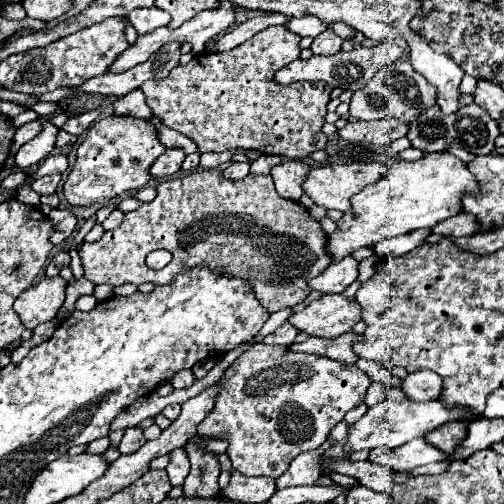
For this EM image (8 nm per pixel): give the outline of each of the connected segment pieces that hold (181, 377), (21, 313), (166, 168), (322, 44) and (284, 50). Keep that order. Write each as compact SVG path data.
M190 369L176 373L176 375L172 377L172 381L170 381L170 385L172 385L174 389L186 389L186 387L190 387L192 383L194 383L194 375L192 375Z
M44 277L30 289L22 291L14 303L14 311L26 329L34 329L56 317L64 303L66 281L62 277Z
M166 149L158 159L156 163L150 167L150 175L160 179L160 177L168 177L176 171L180 171L180 165L184 161L184 151L182 149Z
M328 27L324 33L314 37L310 49L314 55L334 55L342 49L342 39Z
M268 27L230 51L194 55L188 65L174 67L160 83L144 83L140 89L146 95L152 115L158 117L162 125L192 139L200 153L256 149L260 153L274 153L288 159L306 159L310 153L326 147L328 139L320 129L324 125L332 87L324 81L300 81L286 87L272 81L278 69L300 57L298 43L300 35L288 31L286 27Z

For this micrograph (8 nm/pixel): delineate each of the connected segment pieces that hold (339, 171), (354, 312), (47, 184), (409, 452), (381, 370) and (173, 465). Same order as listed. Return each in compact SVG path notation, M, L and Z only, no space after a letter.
M376 161L374 163L350 163L350 165L322 165L322 167L314 167L308 171L302 183L302 189L316 205L326 207L326 209L338 209L344 213L346 209L350 209L352 195L356 195L366 185L376 183L386 173L388 173L388 167Z
M322 295L288 319L298 331L312 337L338 337L352 331L356 321L360 321L360 305L344 295Z
M48 175L48 177L40 177L40 179L34 179L32 181L32 189L38 193L38 195L50 195L56 191L60 183L60 175Z
M412 439L412 443L404 443L404 447L370 451L368 461L380 463L380 465L388 467L390 471L410 471L418 465L442 461L444 457L446 457L446 453L438 451L424 439Z
M360 359L358 363L356 363L364 373L368 373L368 377L372 379L372 381L378 381L378 383L382 383L382 385L392 385L392 387L400 387L400 379L394 379L392 375L390 375L390 371L384 367L384 365L380 365L380 363L374 363L374 361L366 361L366 359Z
M182 449L182 453L172 451L170 457L172 457L172 461L170 461L170 465L166 467L166 471L168 471L168 477L170 477L172 487L178 487L178 485L184 483L186 475L190 473L190 461L188 461L188 455L186 455L184 449Z

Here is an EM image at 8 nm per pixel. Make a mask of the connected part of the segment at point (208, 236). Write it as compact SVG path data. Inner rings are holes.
M220 169L194 171L182 179L162 181L158 185L158 195L152 203L140 205L136 211L126 213L124 221L116 229L104 231L98 241L82 243L78 255L84 267L84 277L94 285L140 285L144 281L150 281L154 285L166 285L174 279L174 275L188 271L196 265L208 265L216 271L228 271L236 277L248 279L256 293L256 299L270 313L302 303L312 291L308 285L310 279L320 275L332 261L326 251L326 233L322 231L320 223L312 219L308 209L300 203L280 197L274 189L270 175L248 175L244 179L230 181L222 177ZM154 249L166 249L174 255L174 259L162 271L152 271L144 263L146 255Z

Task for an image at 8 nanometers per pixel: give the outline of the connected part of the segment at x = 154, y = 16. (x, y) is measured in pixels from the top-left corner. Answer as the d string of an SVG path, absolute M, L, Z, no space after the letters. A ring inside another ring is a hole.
M150 7L150 9L136 9L128 13L128 21L132 23L132 27L144 35L148 31L154 31L156 27L168 25L170 23L170 15L166 11L160 11L158 7Z

